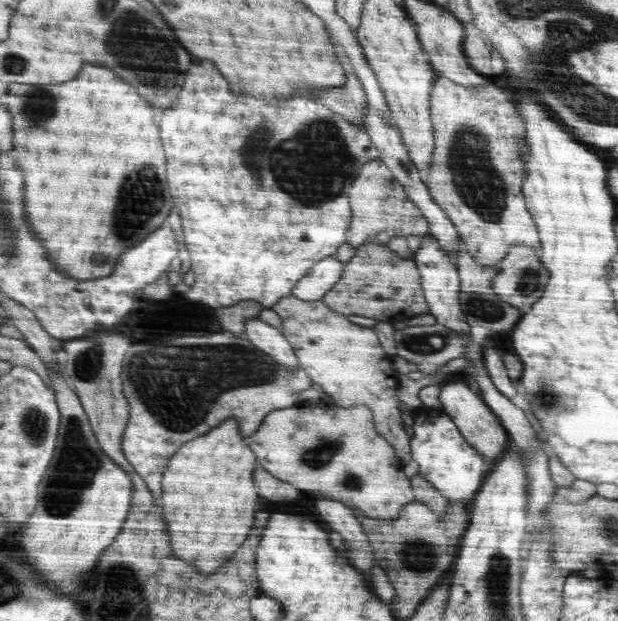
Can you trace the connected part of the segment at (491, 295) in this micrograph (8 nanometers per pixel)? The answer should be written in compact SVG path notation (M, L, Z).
M459 237L459 249L455 258L458 276L460 277L460 305L465 313L467 324L474 332L474 338L480 342L488 339L490 332L507 333L514 330L517 323L524 317L525 310L513 307L501 301L491 288L491 279L497 275L497 269L491 265L477 265L475 259L469 255L465 241Z

